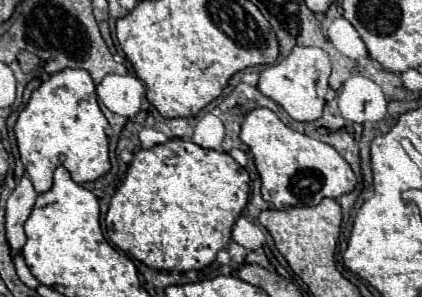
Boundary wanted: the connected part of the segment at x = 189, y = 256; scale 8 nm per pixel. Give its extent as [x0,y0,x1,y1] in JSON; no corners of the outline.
[106,139,250,271]

